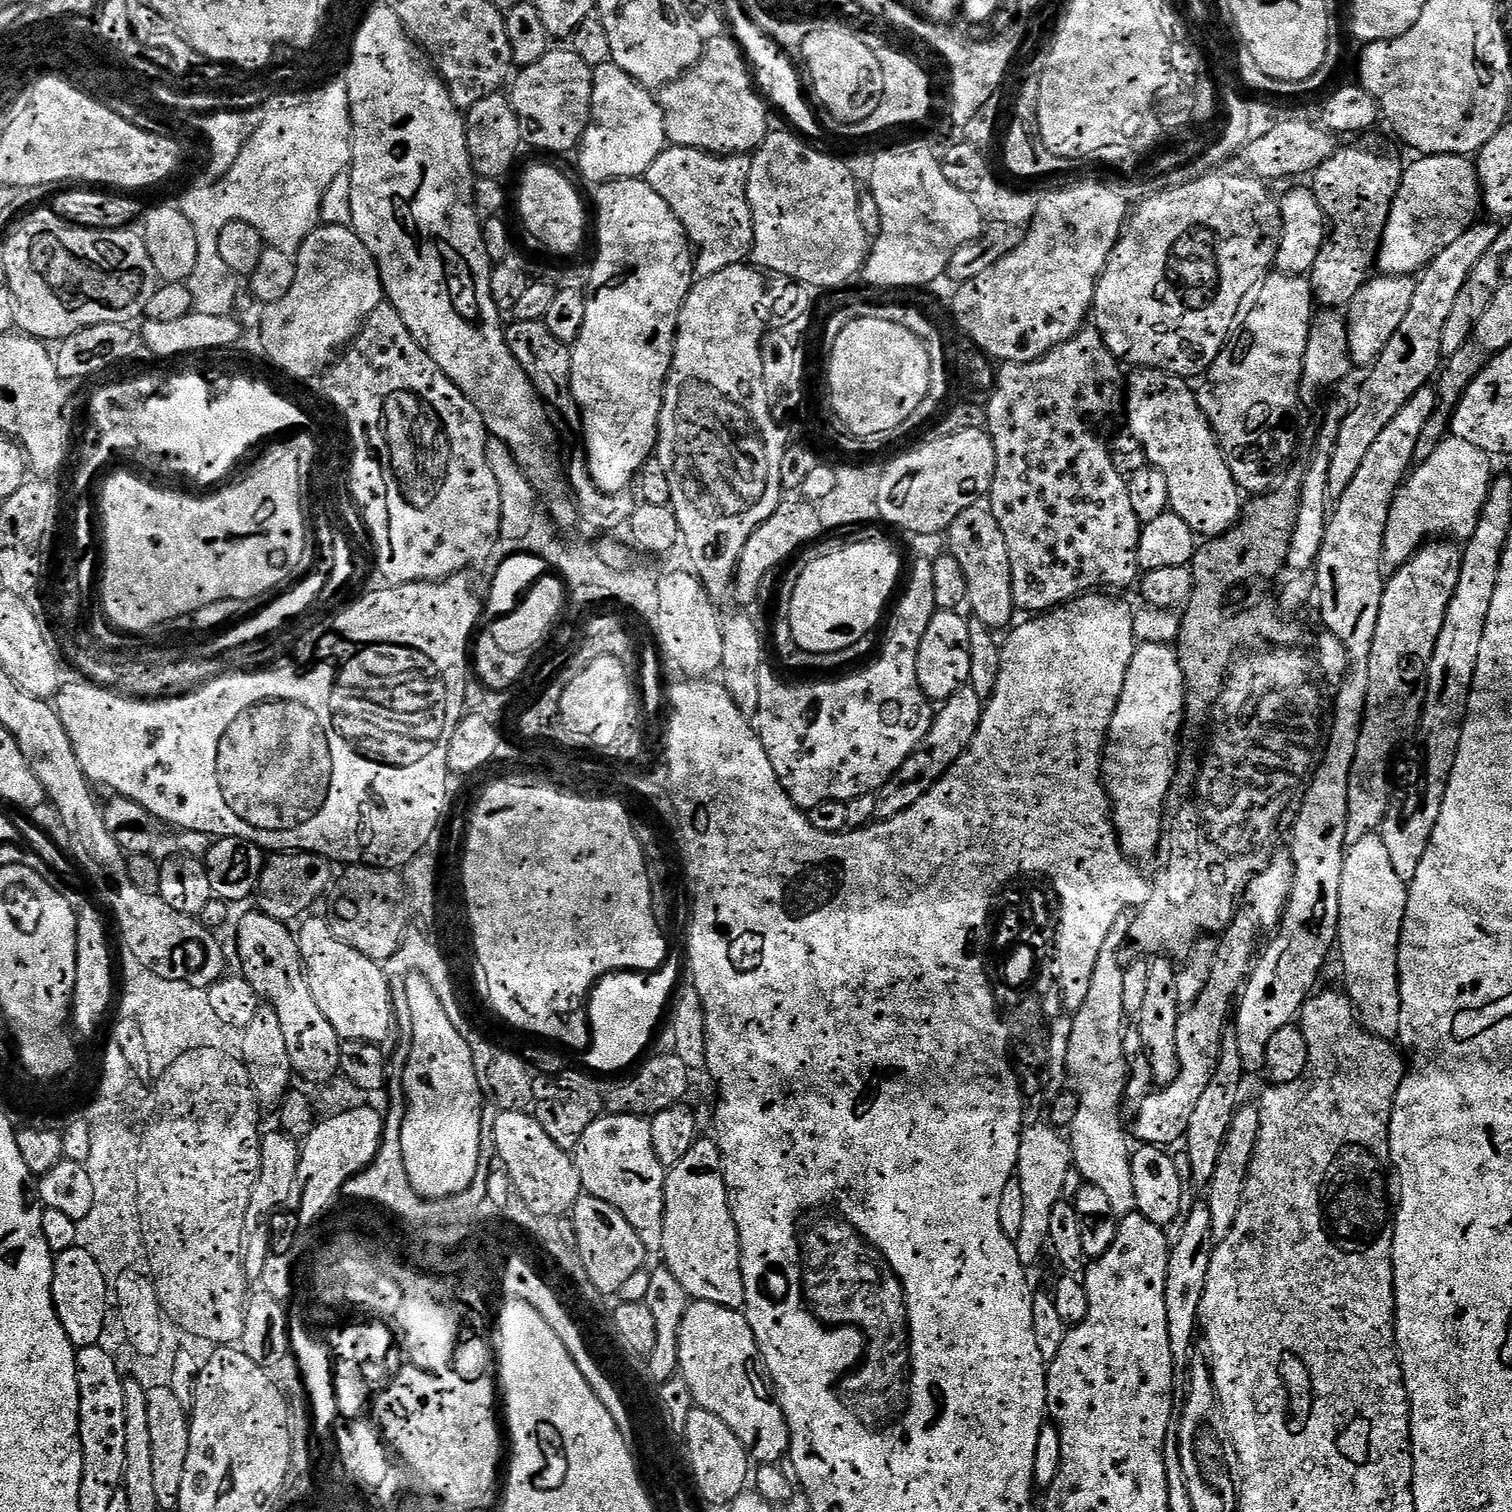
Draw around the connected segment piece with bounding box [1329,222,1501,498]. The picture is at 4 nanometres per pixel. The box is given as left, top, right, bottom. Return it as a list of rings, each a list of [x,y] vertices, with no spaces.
[[[1477,222],[1423,269],[1416,283],[1414,302],[1406,318],[1402,318],[1402,326],[1398,326],[1394,338],[1390,338],[1386,350],[1382,350],[1367,373],[1368,381],[1361,386],[1360,397],[1355,398],[1354,407],[1336,440],[1329,468],[1329,490],[1333,497],[1338,498],[1350,486],[1350,482],[1354,482],[1354,474],[1358,474],[1358,466],[1362,466],[1362,458],[1366,458],[1370,446],[1374,446],[1378,434],[1390,426],[1398,410],[1402,410],[1402,406],[1406,406],[1406,402],[1410,402],[1418,390],[1429,387],[1431,380],[1428,379],[1441,371],[1442,357],[1445,355],[1442,332],[1446,330],[1450,310],[1454,310],[1458,294],[1462,294],[1462,286],[1466,286],[1466,278],[1470,278],[1474,266],[1478,266],[1486,250],[1494,246],[1500,231],[1492,224]]]

